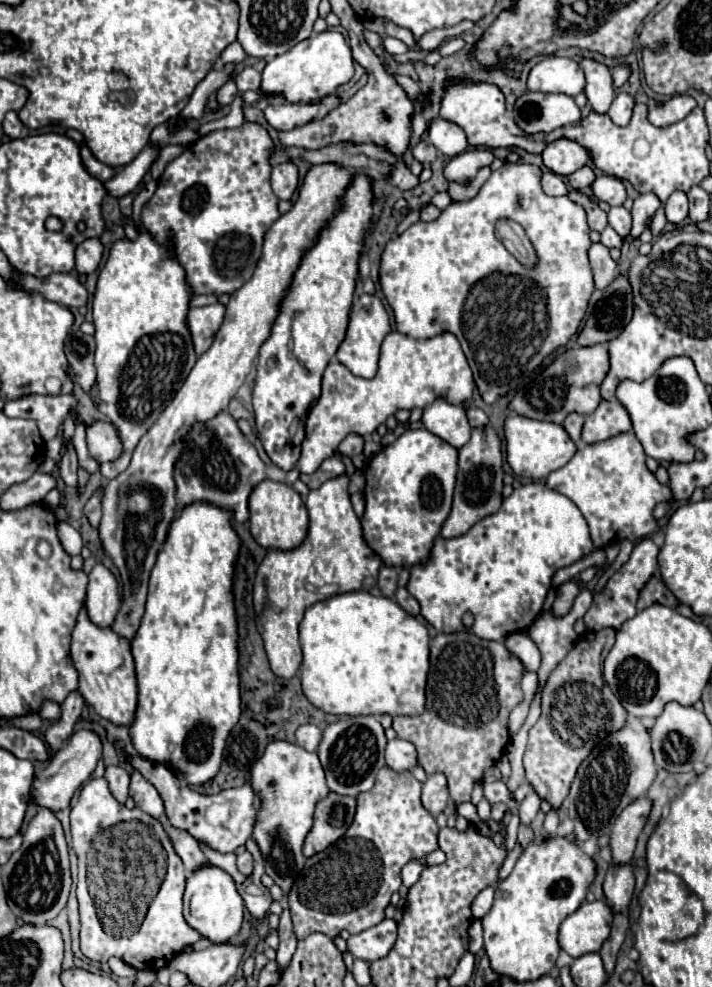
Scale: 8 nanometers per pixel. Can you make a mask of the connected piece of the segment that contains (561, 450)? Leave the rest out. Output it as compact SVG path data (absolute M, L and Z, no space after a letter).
M510 415L504 421L504 437L506 437L506 461L518 477L526 479L546 479L548 473L560 469L574 455L576 445L566 437L562 425L554 425L548 421L530 421L528 417Z

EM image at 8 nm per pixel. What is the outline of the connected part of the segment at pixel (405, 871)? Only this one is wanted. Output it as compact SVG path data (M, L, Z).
M410 861L410 863L406 863L404 867L402 867L402 885L404 887L412 887L418 879L420 879L420 867L414 867L414 863Z

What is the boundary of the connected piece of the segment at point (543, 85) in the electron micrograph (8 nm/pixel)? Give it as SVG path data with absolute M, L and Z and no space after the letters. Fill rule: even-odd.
M550 55L532 67L528 75L528 89L540 93L564 93L578 95L584 91L582 67L570 57Z

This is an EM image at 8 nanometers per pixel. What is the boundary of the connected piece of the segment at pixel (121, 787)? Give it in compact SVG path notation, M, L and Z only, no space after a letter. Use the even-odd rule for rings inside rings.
M108 765L104 771L104 779L108 781L110 793L124 803L128 799L128 787L130 787L130 773L124 767L116 767L116 765Z

